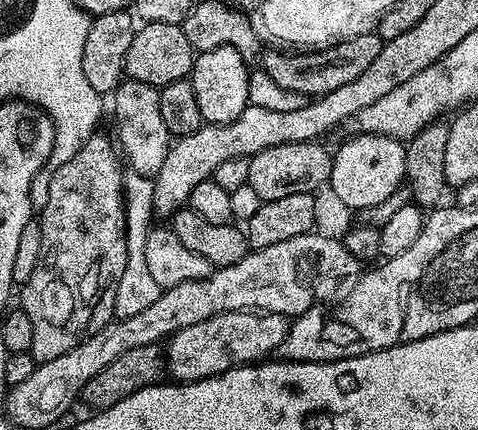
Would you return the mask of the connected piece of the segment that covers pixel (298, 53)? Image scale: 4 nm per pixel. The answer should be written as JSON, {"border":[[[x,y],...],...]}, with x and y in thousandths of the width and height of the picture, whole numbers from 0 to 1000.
{"border":[[[791,72],[766,74],[747,88],[730,88],[711,102],[699,102],[692,112],[672,112],[665,116],[586,116],[582,109],[567,112],[548,123],[546,156],[579,191],[579,200],[590,200],[594,209],[613,209],[621,219],[657,228],[678,223],[697,209],[722,200],[728,191],[738,191],[738,181],[755,181],[764,163],[789,137],[789,126],[797,126],[803,95]]]}

